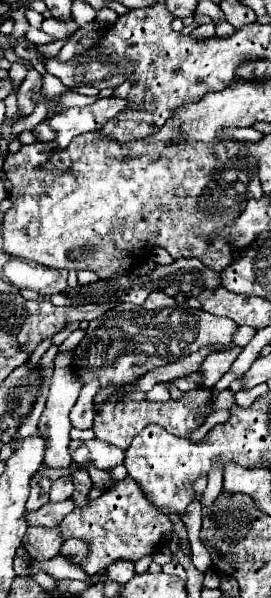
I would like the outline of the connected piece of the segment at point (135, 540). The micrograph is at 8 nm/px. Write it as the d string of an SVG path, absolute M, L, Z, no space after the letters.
M125 477L123 481L115 483L103 495L85 507L75 507L63 521L61 533L63 539L67 537L81 537L89 543L91 553L89 559L81 565L89 575L105 571L113 561L127 559L139 561L145 555L153 555L167 543L167 535L173 531L173 523L167 515L159 513L147 499L141 495L141 489L133 479Z

